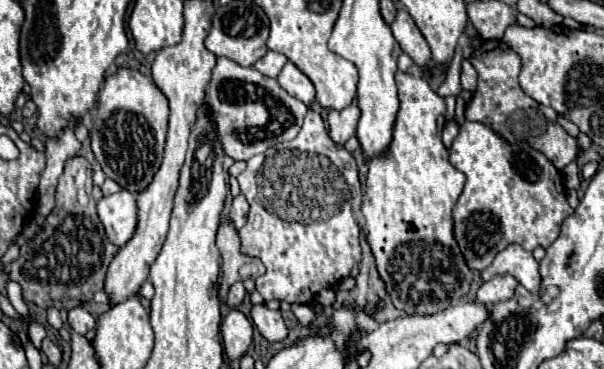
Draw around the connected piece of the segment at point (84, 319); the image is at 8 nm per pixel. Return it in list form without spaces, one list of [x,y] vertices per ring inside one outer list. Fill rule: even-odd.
[[[73,307],[69,309],[69,315],[67,315],[67,323],[69,327],[75,331],[75,333],[81,333],[85,335],[89,329],[95,327],[95,319],[91,317],[91,313],[83,307]]]

